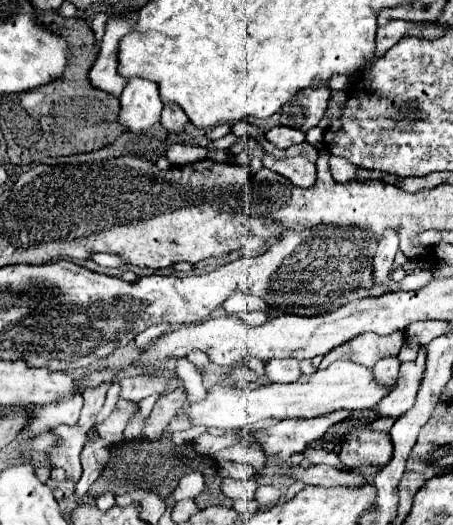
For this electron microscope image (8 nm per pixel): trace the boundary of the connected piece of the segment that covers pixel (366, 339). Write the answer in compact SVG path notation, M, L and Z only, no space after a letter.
M397 330L389 336L379 336L373 332L365 332L355 336L353 340L333 348L327 352L319 364L319 368L327 368L335 360L349 360L355 364L361 364L365 368L373 368L379 360L397 356L401 346L405 344L405 330Z

